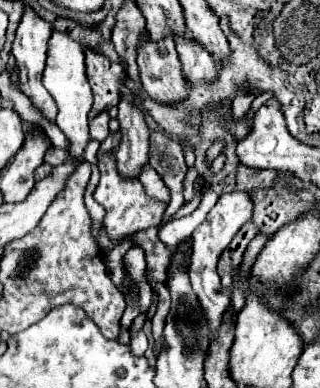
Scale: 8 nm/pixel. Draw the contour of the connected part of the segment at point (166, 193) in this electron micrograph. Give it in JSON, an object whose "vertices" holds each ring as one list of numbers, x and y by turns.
{"vertices":[[146,165,144,171,140,173,140,181,146,189,146,195,150,195,150,199,160,199,164,203,170,203,170,189,164,185,160,175,150,165]]}

